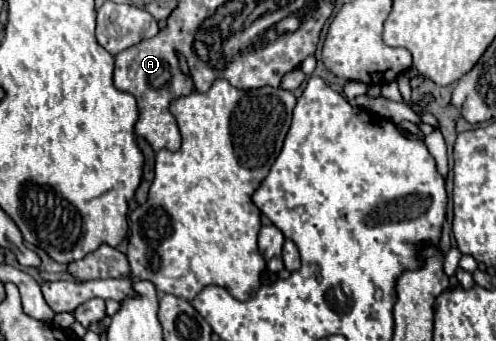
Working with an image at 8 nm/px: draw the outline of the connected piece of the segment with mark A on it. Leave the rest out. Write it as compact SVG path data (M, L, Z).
M155 35L153 39L141 41L121 51L115 57L113 81L119 91L131 93L137 99L139 119L135 123L135 133L149 141L153 151L161 151L167 147L175 153L181 147L181 135L177 129L177 121L169 111L169 105L179 97L191 95L195 87L193 81L189 81L189 77L183 75L181 67L177 67L177 55L171 47L171 39L167 35Z

